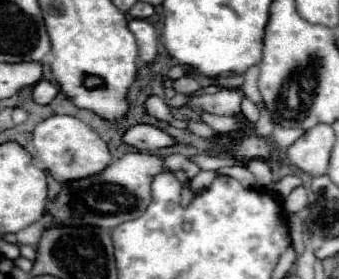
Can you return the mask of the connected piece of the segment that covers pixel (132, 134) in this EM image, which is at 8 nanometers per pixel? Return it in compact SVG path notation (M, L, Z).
M136 125L130 127L124 133L124 141L140 151L152 151L152 149L162 149L162 147L172 147L176 145L176 137L168 135L166 131L154 127L154 125Z

